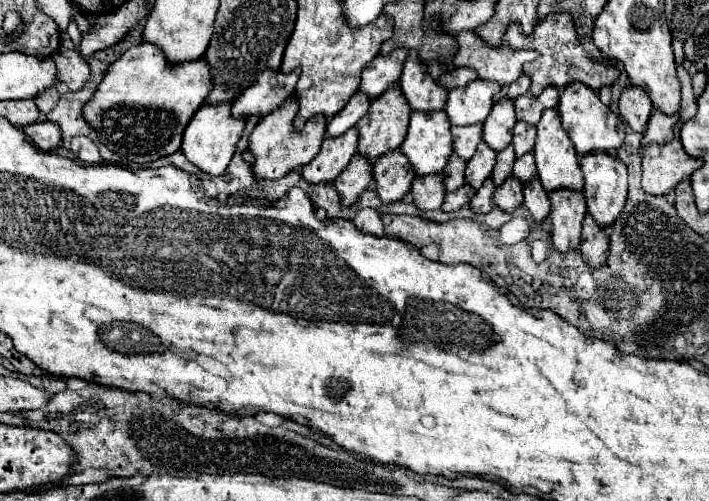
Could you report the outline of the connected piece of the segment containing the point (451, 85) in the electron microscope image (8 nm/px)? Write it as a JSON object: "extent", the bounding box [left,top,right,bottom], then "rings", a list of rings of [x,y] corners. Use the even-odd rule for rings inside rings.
{"extent":[439,67,477,91],"rings":[[[461,67],[461,69],[453,69],[453,71],[443,73],[443,75],[439,77],[439,85],[445,87],[447,91],[451,91],[451,89],[463,87],[463,85],[475,81],[475,79],[477,79],[477,73],[473,73],[473,69],[465,69],[465,67]]]}

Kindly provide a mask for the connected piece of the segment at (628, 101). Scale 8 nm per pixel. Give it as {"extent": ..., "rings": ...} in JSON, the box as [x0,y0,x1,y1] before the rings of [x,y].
{"extent":[619,85,653,133],"rings":[[[633,85],[623,89],[621,99],[619,99],[619,113],[621,113],[623,121],[633,131],[639,131],[639,133],[645,131],[651,109],[653,109],[653,105],[651,105],[651,101],[643,89],[637,89]]]}

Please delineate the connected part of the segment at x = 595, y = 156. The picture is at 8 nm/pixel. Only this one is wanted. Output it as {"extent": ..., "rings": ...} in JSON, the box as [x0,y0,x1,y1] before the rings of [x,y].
{"extent":[581,153,627,229],"rings":[[[591,153],[589,157],[583,157],[581,161],[581,171],[585,175],[585,201],[587,201],[587,211],[589,215],[597,221],[601,229],[613,225],[617,217],[621,215],[625,201],[627,201],[627,169],[617,157],[609,153]]]}

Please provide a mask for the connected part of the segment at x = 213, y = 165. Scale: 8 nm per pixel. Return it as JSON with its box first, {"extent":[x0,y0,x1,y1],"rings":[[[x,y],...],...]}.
{"extent":[181,105,245,175],"rings":[[[203,105],[189,121],[189,125],[183,131],[183,141],[181,141],[181,151],[183,155],[203,173],[207,175],[221,175],[233,153],[235,153],[235,145],[243,133],[243,125],[245,119],[237,119],[233,121],[233,117],[229,117],[229,109],[231,105]]]}

